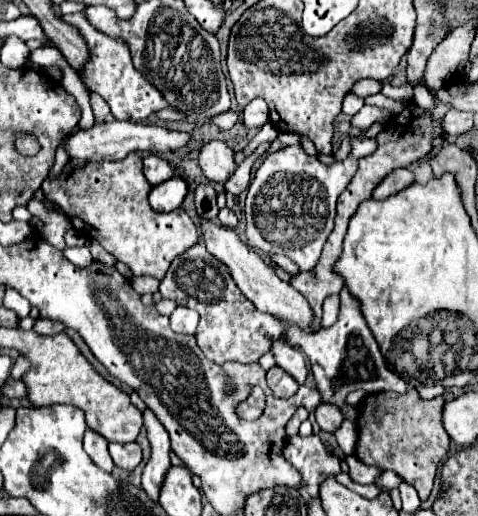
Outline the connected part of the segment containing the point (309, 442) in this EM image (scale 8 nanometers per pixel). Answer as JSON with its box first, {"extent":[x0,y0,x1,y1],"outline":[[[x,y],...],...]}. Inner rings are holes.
{"extent":[284,433,341,498],"outline":[[[314,433],[292,436],[284,448],[284,456],[302,474],[302,492],[311,498],[319,497],[320,484],[327,475],[341,472],[340,458],[329,454],[320,437]]]}

